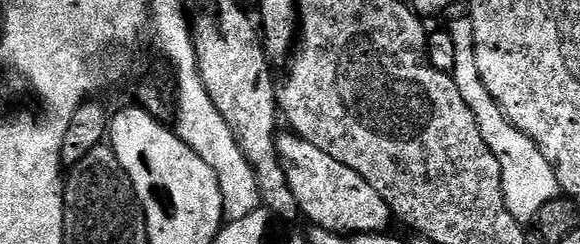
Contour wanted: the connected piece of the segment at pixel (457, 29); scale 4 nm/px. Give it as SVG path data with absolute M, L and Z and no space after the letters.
M462 17L462 19L455 20L452 25L449 25L449 32L452 40L455 41L456 47L457 70L455 72L455 78L459 85L459 93L463 93L463 101L467 101L467 105L471 105L471 113L475 113L475 121L479 125L479 133L483 133L483 141L487 141L487 149L491 149L491 153L495 153L495 157L499 161L505 208L511 213L511 217L515 217L521 224L532 224L533 219L539 213L539 209L543 209L543 205L547 205L547 201L558 198L559 193L555 188L553 164L547 161L547 157L543 154L541 148L537 146L537 143L531 141L531 137L524 135L523 132L501 112L501 106L491 97L491 93L487 93L487 89L479 77L479 71L477 70L477 63L475 61L476 47L474 43L474 25L472 19Z

